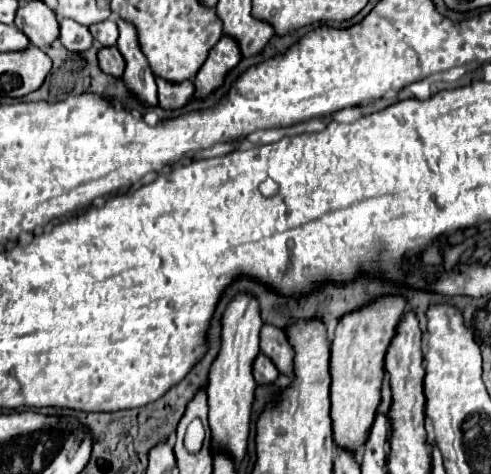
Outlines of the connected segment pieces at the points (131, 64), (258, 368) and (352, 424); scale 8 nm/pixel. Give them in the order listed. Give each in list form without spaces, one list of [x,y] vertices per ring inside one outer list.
[[[115,14],[111,16],[117,26],[119,26],[119,40],[117,40],[117,50],[125,58],[125,72],[123,72],[123,82],[127,90],[145,106],[157,106],[157,84],[155,76],[149,70],[149,64],[145,60],[145,54],[139,48],[137,42],[137,32],[133,24],[119,20]]]
[[[259,354],[257,360],[253,362],[253,378],[259,384],[271,384],[277,380],[277,376],[279,376],[279,370],[275,368],[275,364],[265,354]]]
[[[379,296],[365,304],[363,308],[357,308],[349,314],[345,314],[337,328],[335,328],[335,338],[331,344],[331,420],[333,420],[333,434],[335,442],[351,448],[353,452],[365,444],[365,438],[369,434],[369,426],[373,424],[375,412],[381,404],[381,384],[383,384],[383,362],[385,362],[385,352],[387,346],[395,334],[397,322],[401,320],[405,312],[407,298],[405,296]]]

